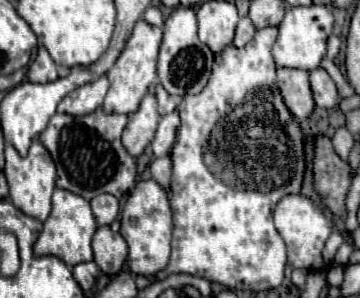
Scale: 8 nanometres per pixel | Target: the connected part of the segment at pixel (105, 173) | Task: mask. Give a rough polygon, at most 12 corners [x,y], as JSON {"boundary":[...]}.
{"boundary":[[55,114],[39,140],[57,188],[125,196],[137,158],[127,116]]}

